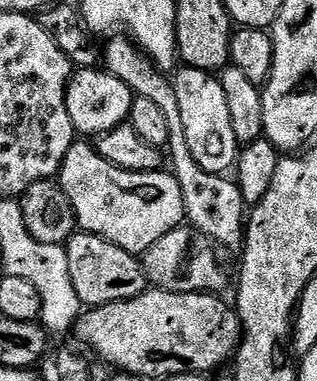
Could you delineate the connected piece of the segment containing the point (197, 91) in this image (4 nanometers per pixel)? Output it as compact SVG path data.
M182 66L176 70L173 80L177 101L181 108L181 119L185 126L187 144L201 169L213 174L226 174L236 166L241 152L239 140L234 134L229 101L220 78L203 69Z

